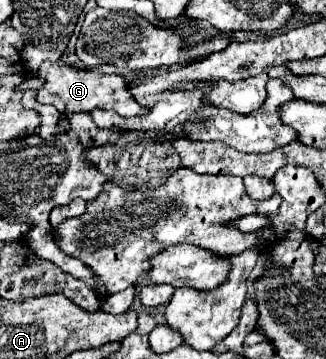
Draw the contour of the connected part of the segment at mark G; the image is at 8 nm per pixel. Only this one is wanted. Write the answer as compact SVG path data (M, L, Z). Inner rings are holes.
M60 61L56 63L42 63L38 75L46 81L38 89L38 101L54 105L62 115L66 113L91 112L96 109L116 111L122 117L136 117L146 115L148 109L136 103L136 99L130 95L128 85L120 75L94 73L94 71L80 71L74 67L68 67ZM116 93L116 95L114 95Z

